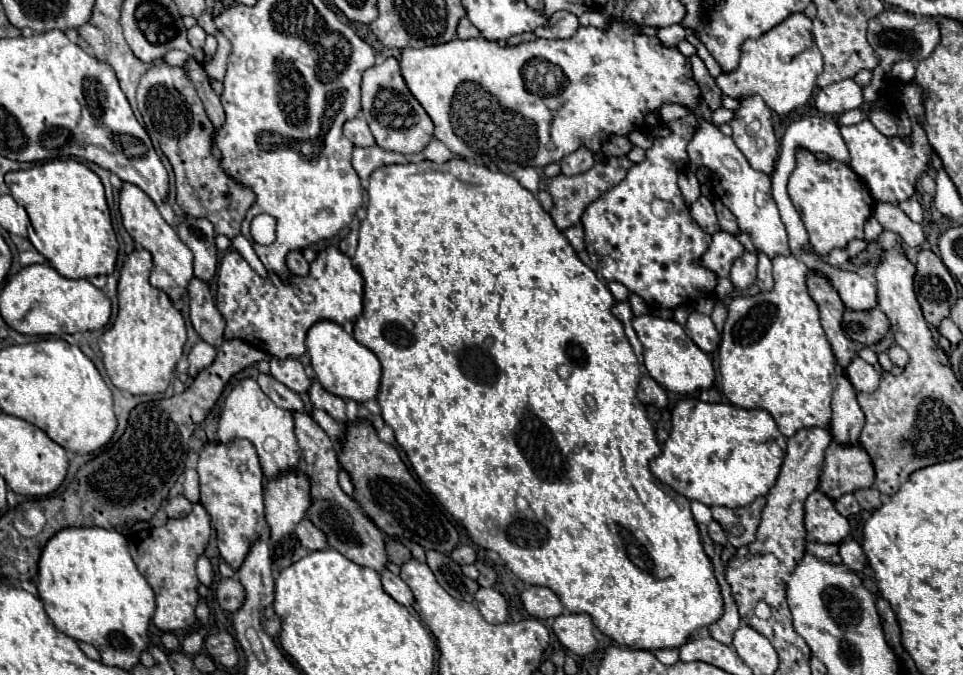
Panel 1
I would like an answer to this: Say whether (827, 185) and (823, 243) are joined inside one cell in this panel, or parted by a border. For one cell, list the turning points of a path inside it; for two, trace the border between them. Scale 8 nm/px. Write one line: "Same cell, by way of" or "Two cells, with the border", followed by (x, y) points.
Same cell, by way of (821, 193), (822, 230)

